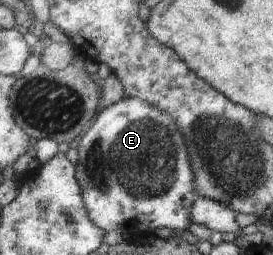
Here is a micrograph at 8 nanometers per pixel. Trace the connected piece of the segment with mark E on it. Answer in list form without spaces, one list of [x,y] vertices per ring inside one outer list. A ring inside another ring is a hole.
[[[124,96],[117,103],[101,108],[92,128],[81,138],[77,152],[77,179],[81,185],[89,217],[102,230],[147,232],[158,228],[170,228],[175,233],[188,230],[192,205],[202,194],[197,191],[196,175],[191,166],[185,136],[178,123],[157,106],[138,97]]]

